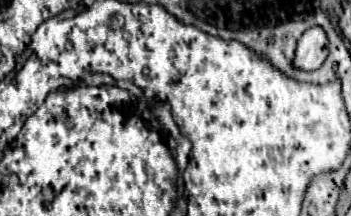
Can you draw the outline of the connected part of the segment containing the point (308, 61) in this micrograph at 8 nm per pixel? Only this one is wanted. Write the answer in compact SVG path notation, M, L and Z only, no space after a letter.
M320 25L310 27L298 41L294 63L304 71L314 71L328 55L328 37Z

